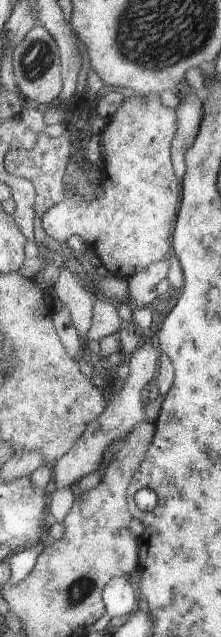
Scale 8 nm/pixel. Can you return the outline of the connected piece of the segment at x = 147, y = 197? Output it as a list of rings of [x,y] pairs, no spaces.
[[[149,93],[138,95],[135,94],[129,98],[125,98],[122,105],[117,109],[115,113],[107,117],[107,127],[103,131],[103,136],[105,137],[105,150],[103,151],[103,160],[105,161],[100,169],[100,179],[101,179],[101,190],[94,200],[89,202],[80,197],[70,197],[59,204],[56,204],[50,211],[45,213],[43,217],[43,224],[46,228],[48,237],[52,237],[55,240],[64,243],[68,237],[72,235],[80,235],[88,247],[94,248],[95,252],[100,256],[105,264],[106,269],[118,277],[130,277],[137,271],[148,267],[152,262],[163,260],[166,257],[170,257],[173,251],[173,231],[177,223],[177,215],[181,209],[181,201],[183,196],[183,182],[178,177],[177,172],[173,164],[172,147],[173,141],[176,137],[178,131],[178,120],[176,109],[170,109],[162,105],[162,99],[160,99],[160,94]]]

